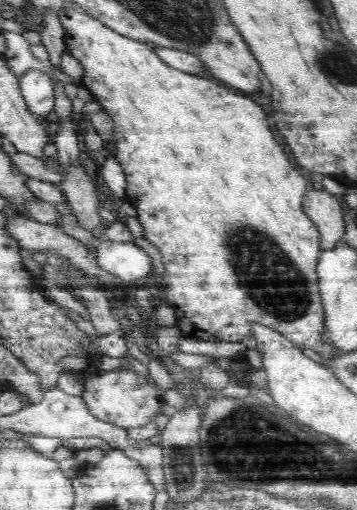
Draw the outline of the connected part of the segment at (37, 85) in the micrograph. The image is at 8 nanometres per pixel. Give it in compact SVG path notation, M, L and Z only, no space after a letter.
M38 69L27 70L19 78L19 90L26 101L27 110L35 118L46 116L54 110L56 83Z

